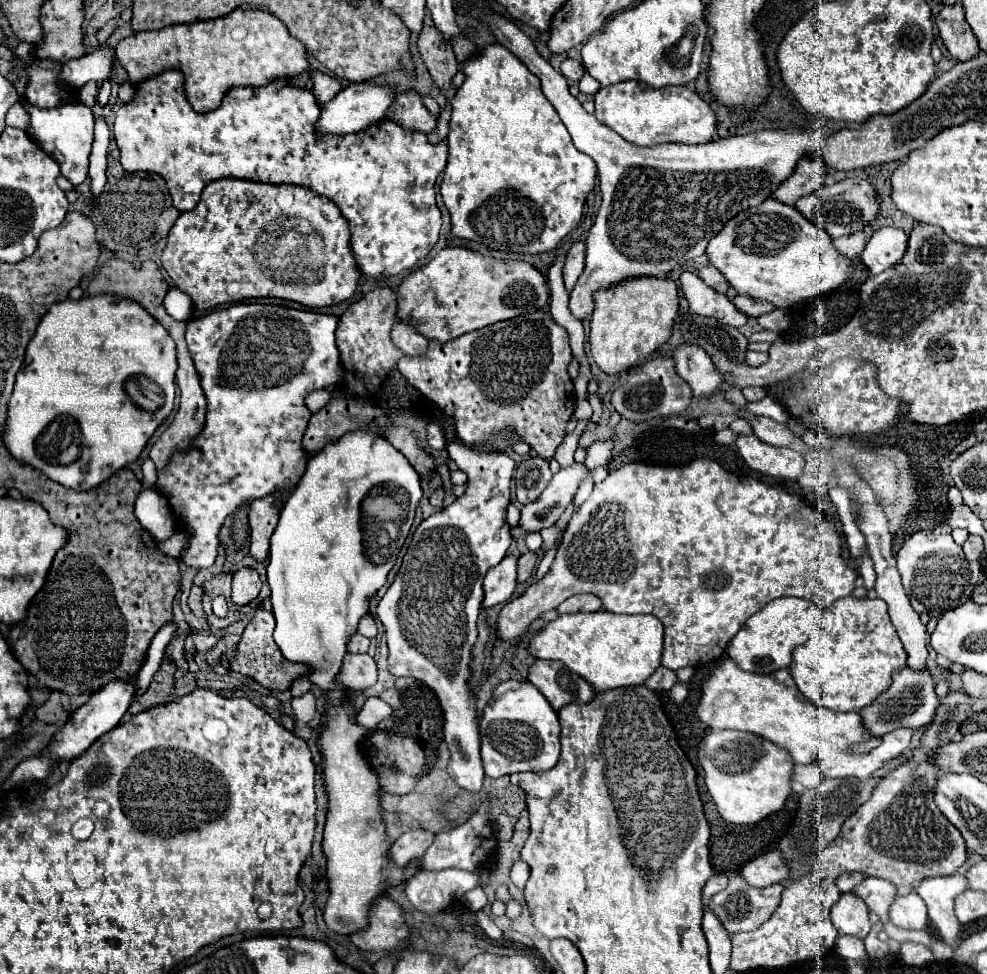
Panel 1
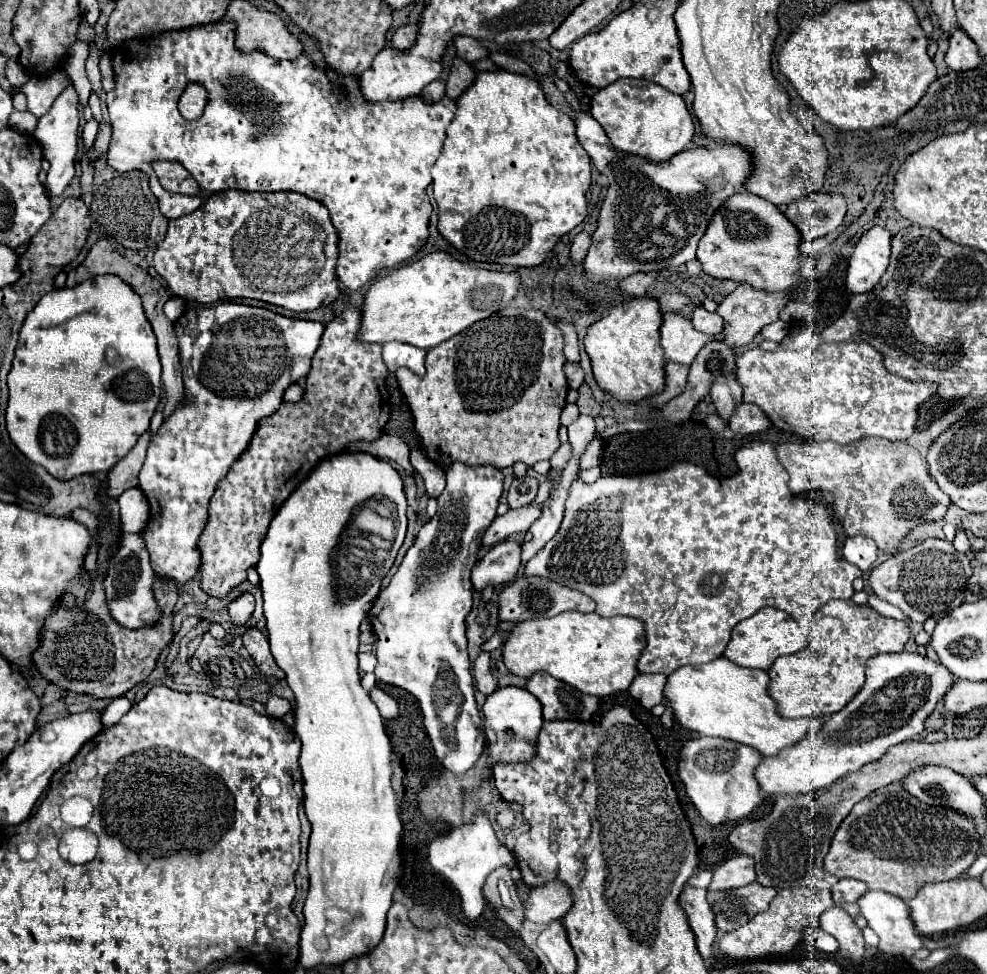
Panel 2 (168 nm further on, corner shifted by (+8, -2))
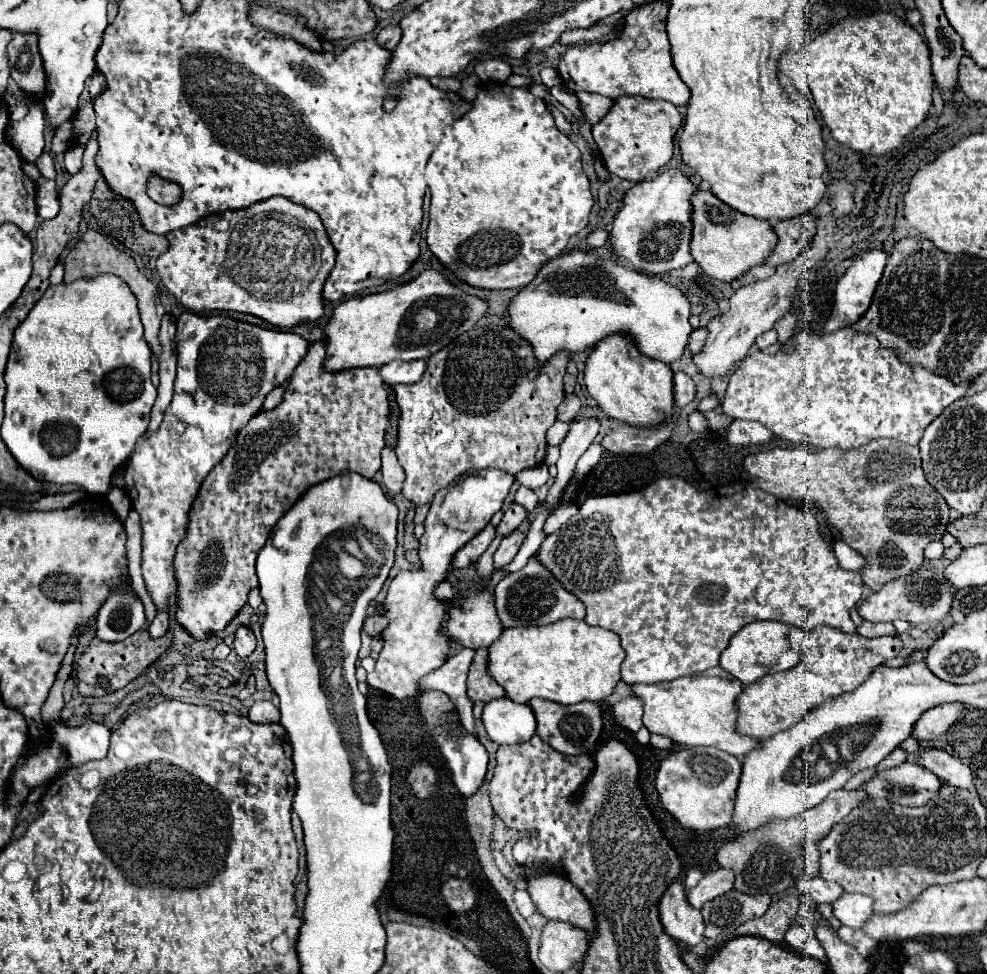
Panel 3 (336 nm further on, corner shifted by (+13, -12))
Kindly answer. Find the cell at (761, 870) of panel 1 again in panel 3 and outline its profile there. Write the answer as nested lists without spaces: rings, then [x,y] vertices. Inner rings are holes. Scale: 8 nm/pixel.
[[[720,867],[704,875],[694,889],[688,889],[688,901],[692,907],[700,909],[706,901],[712,901],[732,889],[734,889],[734,871]]]

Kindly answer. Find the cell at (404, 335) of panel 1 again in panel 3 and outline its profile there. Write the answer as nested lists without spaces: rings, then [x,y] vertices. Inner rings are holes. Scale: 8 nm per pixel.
[[[390,361],[380,367],[380,377],[390,383],[416,383],[426,369],[426,361]]]

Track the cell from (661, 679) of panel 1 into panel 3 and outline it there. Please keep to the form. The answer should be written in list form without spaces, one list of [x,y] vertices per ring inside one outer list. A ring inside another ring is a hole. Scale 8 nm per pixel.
[[[630,695],[622,701],[618,701],[614,707],[614,719],[616,723],[620,723],[622,727],[630,729],[630,731],[638,731],[642,727],[642,713],[644,713],[644,703],[640,697]]]

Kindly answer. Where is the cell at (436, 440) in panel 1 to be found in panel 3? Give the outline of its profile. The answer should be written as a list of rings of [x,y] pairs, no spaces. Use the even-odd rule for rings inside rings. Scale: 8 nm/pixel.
[[[390,447],[382,449],[382,483],[388,489],[390,495],[400,493],[402,483],[404,483],[404,469],[400,467],[396,453]]]

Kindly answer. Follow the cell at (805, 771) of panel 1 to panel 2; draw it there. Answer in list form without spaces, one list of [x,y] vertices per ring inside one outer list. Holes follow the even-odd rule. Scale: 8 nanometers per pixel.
[[[901,651],[901,653],[887,653],[887,655],[875,655],[871,657],[871,661],[867,661],[867,681],[863,685],[863,689],[855,695],[853,701],[849,701],[839,713],[833,713],[831,717],[825,717],[821,721],[821,729],[819,733],[811,733],[807,735],[803,741],[779,751],[775,757],[763,757],[761,763],[755,769],[755,779],[759,779],[759,787],[763,789],[763,793],[767,795],[781,795],[781,793],[815,793],[827,785],[831,785],[835,779],[847,775],[847,773],[855,773],[859,771],[865,763],[877,761],[879,757],[883,757],[887,753],[887,747],[893,747],[901,741],[907,739],[915,739],[917,735],[921,735],[923,721],[925,717],[935,709],[935,705],[945,697],[945,693],[951,689],[951,685],[955,683],[955,677],[951,675],[951,671],[947,667],[943,667],[941,663],[931,661],[929,657],[923,657],[919,653],[909,653],[909,651]],[[853,719],[861,721],[859,727],[855,727],[855,739],[853,741],[845,741],[843,735],[845,731],[851,729]]]

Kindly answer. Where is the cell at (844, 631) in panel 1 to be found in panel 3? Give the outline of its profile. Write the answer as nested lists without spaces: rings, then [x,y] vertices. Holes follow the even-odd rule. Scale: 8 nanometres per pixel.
[[[818,625],[808,633],[810,647],[802,653],[798,665],[788,671],[770,673],[760,681],[746,685],[738,705],[738,731],[756,739],[768,739],[778,731],[786,731],[796,725],[810,709],[822,705],[826,699],[840,697],[848,691],[854,691],[870,671],[900,655],[902,641],[900,637],[874,637],[866,639],[858,633],[836,631],[828,625]]]

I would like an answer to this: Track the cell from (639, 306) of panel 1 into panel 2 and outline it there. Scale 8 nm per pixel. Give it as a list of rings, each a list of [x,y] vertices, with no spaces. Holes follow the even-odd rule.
[[[637,297],[627,303],[617,303],[589,327],[585,337],[585,351],[591,359],[593,375],[597,385],[611,393],[613,399],[621,403],[641,403],[665,389],[665,357],[659,343],[659,325],[661,325],[661,305],[651,297]]]

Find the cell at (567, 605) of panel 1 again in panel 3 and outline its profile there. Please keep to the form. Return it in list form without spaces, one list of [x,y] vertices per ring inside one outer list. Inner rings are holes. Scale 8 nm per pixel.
[[[534,557],[530,563],[516,573],[508,573],[494,589],[496,597],[496,613],[504,627],[520,627],[520,625],[550,625],[554,621],[572,617],[584,619],[584,603],[570,595],[552,575],[546,571]]]

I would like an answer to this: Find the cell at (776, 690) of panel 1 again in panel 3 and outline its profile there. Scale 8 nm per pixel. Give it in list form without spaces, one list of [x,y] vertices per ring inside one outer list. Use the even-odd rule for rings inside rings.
[[[714,667],[700,675],[674,679],[670,683],[632,685],[634,695],[638,695],[644,701],[644,727],[650,733],[666,735],[674,743],[686,747],[710,745],[730,755],[736,755],[738,759],[748,755],[752,749],[758,749],[760,745],[758,739],[750,735],[742,735],[736,729],[738,723],[736,699],[742,693],[742,689],[744,689],[742,681],[734,679],[730,673],[722,671],[720,667]]]

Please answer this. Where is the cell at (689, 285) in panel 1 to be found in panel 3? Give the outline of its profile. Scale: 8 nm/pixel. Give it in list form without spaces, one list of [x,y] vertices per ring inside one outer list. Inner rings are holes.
[[[700,327],[700,329],[694,329],[692,331],[692,335],[690,335],[690,343],[688,343],[688,349],[696,355],[702,347],[704,347],[704,343],[706,343],[706,339],[708,339],[708,329],[704,329],[704,327]]]

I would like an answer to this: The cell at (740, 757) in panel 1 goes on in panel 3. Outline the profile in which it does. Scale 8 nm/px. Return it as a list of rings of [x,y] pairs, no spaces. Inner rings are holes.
[[[690,747],[670,753],[658,773],[656,791],[662,805],[692,831],[714,831],[730,825],[734,817],[734,801],[742,775],[742,761],[714,747]]]

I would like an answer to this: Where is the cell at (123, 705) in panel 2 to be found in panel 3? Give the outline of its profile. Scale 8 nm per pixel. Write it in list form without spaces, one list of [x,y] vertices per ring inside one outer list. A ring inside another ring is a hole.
[[[88,721],[80,727],[66,727],[62,723],[56,723],[52,727],[52,739],[68,751],[69,761],[66,767],[74,767],[92,759],[102,759],[108,753],[110,735],[112,729],[106,723],[98,721]]]

